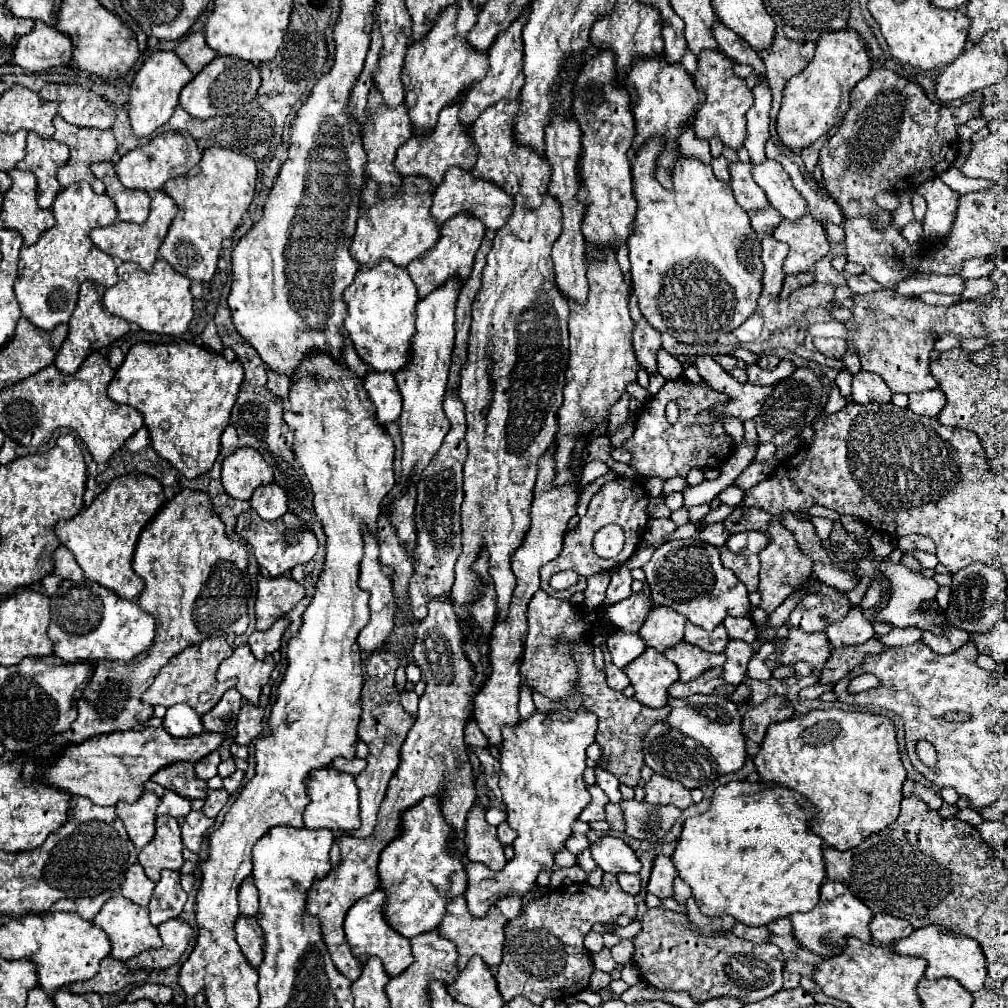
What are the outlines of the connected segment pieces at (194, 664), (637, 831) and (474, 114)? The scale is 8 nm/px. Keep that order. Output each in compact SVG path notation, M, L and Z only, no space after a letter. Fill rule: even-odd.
M224 636L220 638L206 638L204 642L196 644L196 646L188 646L188 650L182 650L180 654L176 654L156 676L154 684L144 692L142 700L156 706L174 706L174 704L188 704L190 708L194 708L198 714L206 714L210 712L216 702L222 698L222 694L236 686L237 681L225 681L223 683L216 680L216 670L220 666L220 662L224 658L228 658L234 652L234 648L226 642Z
M620 800L626 818L626 834L638 840L656 840L656 832L668 832L682 814L676 806L652 806L638 800Z
M528 8L524 10L524 14L520 16L520 20L516 20L504 34L500 34L494 42L494 46L488 52L488 60L490 60L490 68L488 74L482 82L478 82L472 90L468 90L466 98L462 100L462 108L460 108L460 122L462 126L472 126L474 120L490 106L494 106L500 100L516 100L520 96L520 88L524 86L524 72L522 72L522 48L520 48L520 32L522 26L526 24L528 18Z

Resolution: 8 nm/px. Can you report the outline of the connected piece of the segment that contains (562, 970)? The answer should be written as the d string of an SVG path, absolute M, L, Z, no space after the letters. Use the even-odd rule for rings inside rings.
M612 874L602 876L600 888L592 888L588 882L574 882L530 900L522 914L508 922L506 928L504 958L496 968L496 982L504 1002L524 996L534 1004L542 1004L544 998L560 1000L588 988L594 966L590 962L590 952L582 944L584 936L596 922L616 922L618 916L634 920L636 898L620 890Z

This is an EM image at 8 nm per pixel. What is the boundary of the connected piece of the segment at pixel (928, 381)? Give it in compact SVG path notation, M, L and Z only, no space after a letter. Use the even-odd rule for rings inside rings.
M878 290L878 292L870 292L870 294L854 294L852 298L854 298L854 306L850 308L850 312L852 312L852 322L856 324L856 330L850 330L850 328L848 328L846 350L854 352L854 354L860 358L862 370L880 374L892 392L904 392L904 394L924 392L924 390L934 390L934 388L938 388L938 382L934 380L934 376L932 376L932 372L930 372L930 368L928 368L928 354L934 350L934 342L936 342L940 336L944 336L944 334L956 334L956 336L962 336L962 338L986 338L986 336L988 336L988 334L984 334L984 326L982 326L982 322L980 322L980 310L984 310L984 306L988 306L988 302L994 300L994 298L988 298L986 302L968 300L968 302L958 302L958 304L954 304L954 306L932 306L932 304L922 302L920 298L900 298L898 294L892 294L892 290Z

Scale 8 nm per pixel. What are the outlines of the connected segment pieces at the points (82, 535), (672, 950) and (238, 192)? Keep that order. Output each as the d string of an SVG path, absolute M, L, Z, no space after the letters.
M118 476L100 496L94 498L90 508L82 510L70 520L60 520L56 524L56 534L60 542L74 554L88 580L102 584L124 600L134 600L142 590L142 580L132 570L134 548L140 532L158 514L164 502L164 488L152 476Z
M648 908L648 912L642 918L642 932L634 938L636 952L632 956L632 962L642 972L644 980L660 990L684 990L690 992L696 1000L712 1000L712 998L724 998L732 996L738 998L742 1004L758 1002L762 998L768 998L776 994L782 988L782 970L784 970L784 956L778 946L772 942L752 944L742 938L736 938L734 934L700 934L694 930L692 922L688 922L686 916L680 916L676 912L670 912L666 908Z
M212 146L204 152L200 164L186 176L172 178L162 188L180 208L162 246L164 258L176 272L196 282L208 282L216 272L222 240L230 238L240 226L244 212L256 192L256 164L250 156Z

